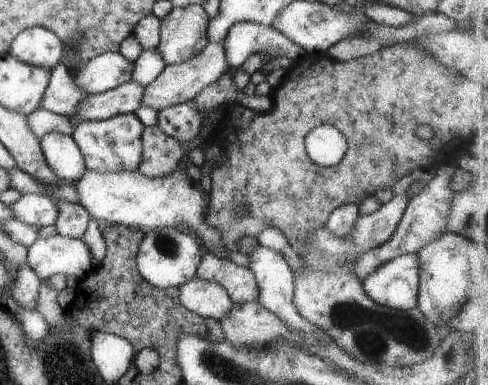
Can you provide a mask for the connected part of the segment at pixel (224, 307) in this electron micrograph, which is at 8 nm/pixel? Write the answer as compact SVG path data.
M193 277L179 288L180 305L204 319L220 321L235 306L217 283Z

